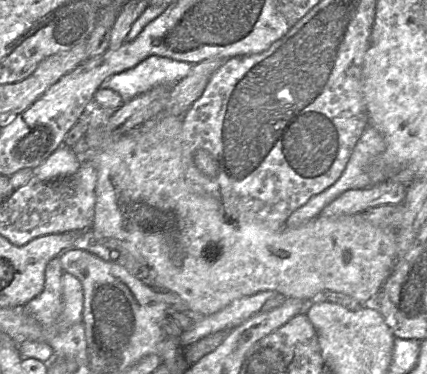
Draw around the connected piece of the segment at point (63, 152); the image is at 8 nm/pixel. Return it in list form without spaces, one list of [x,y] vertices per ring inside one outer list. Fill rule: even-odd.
[[[62,144],[33,169],[33,174],[41,181],[55,181],[73,175],[79,169],[80,164],[81,158],[73,149]]]

